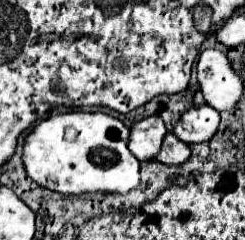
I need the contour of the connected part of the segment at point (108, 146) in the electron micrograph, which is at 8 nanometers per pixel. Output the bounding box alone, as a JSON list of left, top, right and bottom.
[23,112,139,194]

